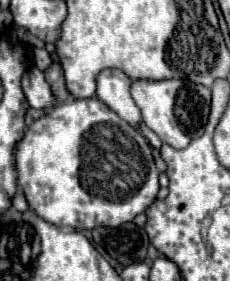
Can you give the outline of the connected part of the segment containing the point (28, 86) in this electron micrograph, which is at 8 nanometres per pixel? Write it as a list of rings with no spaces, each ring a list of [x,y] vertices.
[[[30,67],[24,75],[22,75],[22,91],[26,95],[26,101],[32,109],[44,109],[54,105],[54,95],[48,87],[48,83],[44,81],[44,75],[40,69]]]

